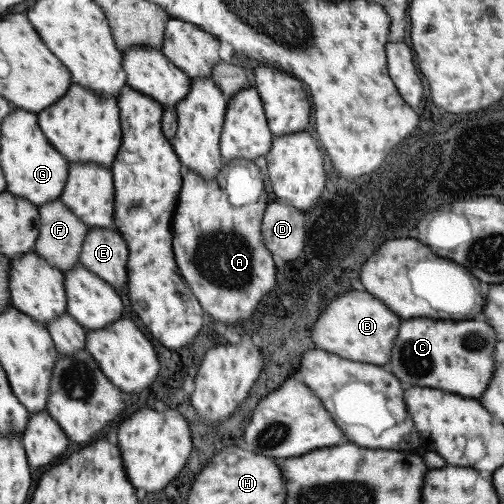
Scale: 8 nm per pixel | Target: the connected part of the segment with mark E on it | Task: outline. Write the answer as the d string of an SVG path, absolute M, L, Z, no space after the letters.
M89 227L85 233L78 262L108 282L119 294L125 292L127 248L111 228Z

